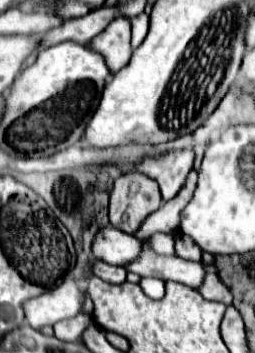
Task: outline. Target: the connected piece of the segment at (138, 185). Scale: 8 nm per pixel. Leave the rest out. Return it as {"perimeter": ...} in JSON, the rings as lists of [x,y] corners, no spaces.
{"perimeter":[[[121,175],[115,179],[109,201],[109,221],[113,227],[133,235],[159,207],[159,187],[147,175]]]}

